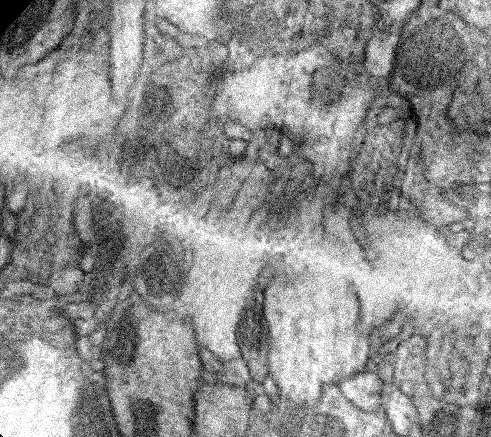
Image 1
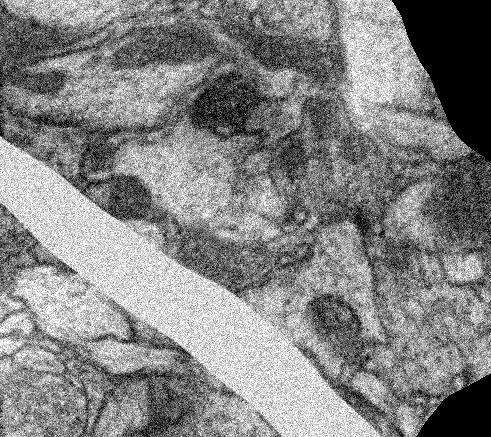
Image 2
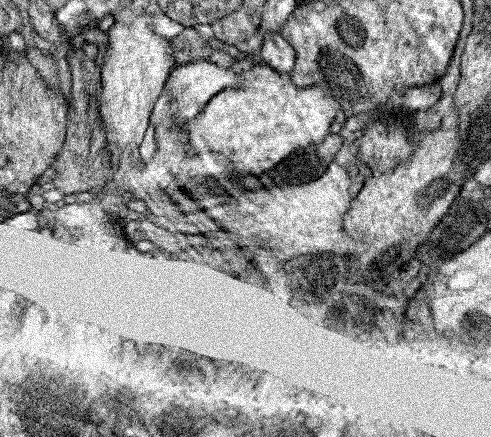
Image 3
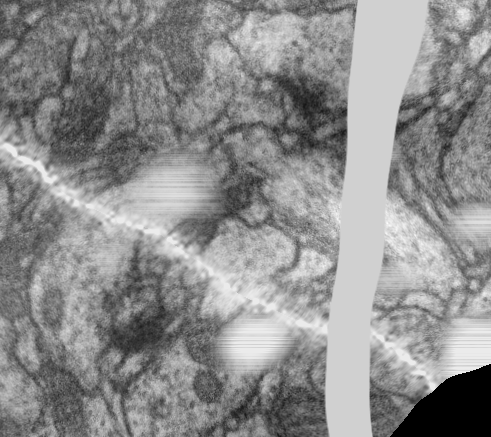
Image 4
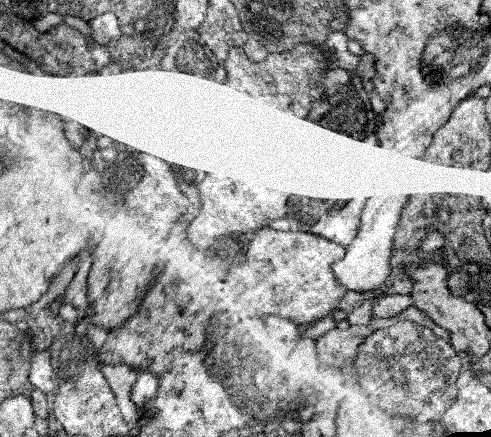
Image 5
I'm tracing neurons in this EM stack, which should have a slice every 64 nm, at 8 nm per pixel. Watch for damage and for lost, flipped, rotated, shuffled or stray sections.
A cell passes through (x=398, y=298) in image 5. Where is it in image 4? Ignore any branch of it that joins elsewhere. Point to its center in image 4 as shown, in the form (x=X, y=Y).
(x=423, y=299)

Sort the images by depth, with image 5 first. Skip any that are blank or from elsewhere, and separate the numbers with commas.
5, 2, 1, 3, 4

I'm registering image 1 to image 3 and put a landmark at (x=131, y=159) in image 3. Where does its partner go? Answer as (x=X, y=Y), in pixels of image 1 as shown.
(x=346, y=207)

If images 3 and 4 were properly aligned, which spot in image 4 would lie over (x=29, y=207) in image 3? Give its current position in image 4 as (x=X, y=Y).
(x=479, y=68)

